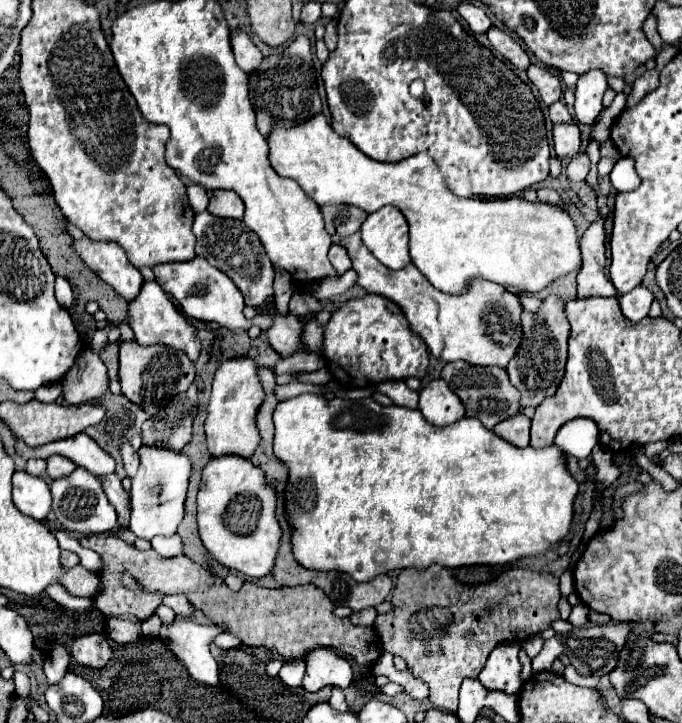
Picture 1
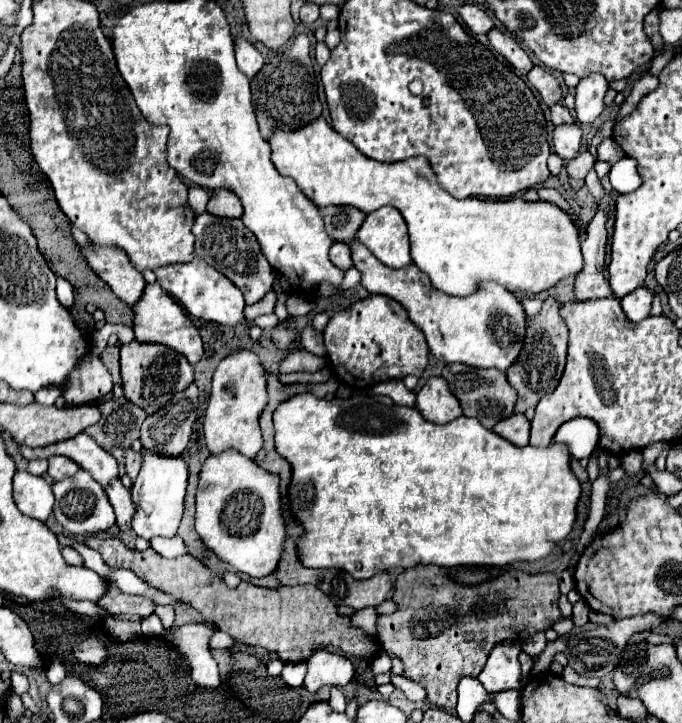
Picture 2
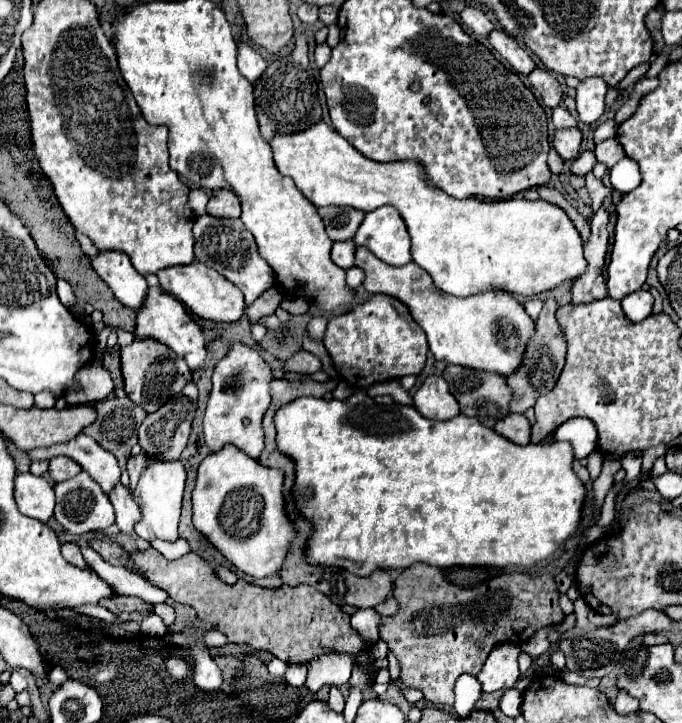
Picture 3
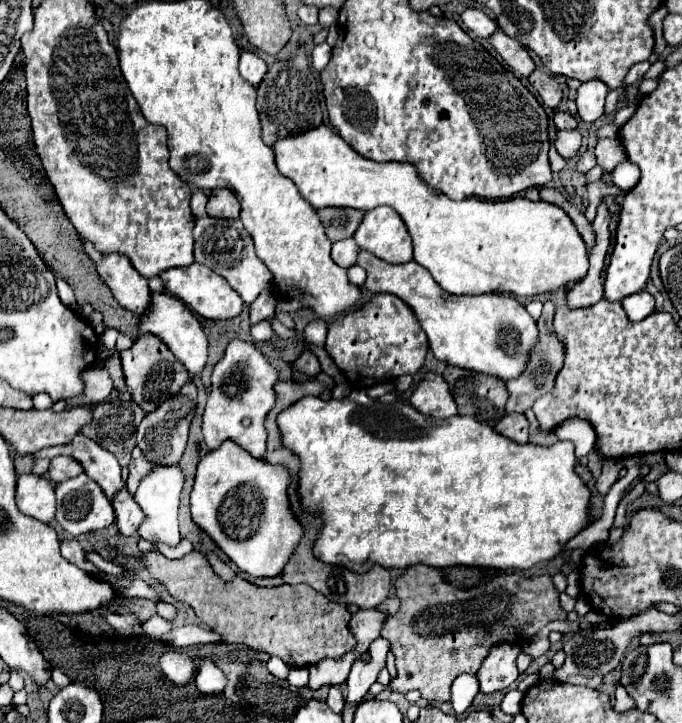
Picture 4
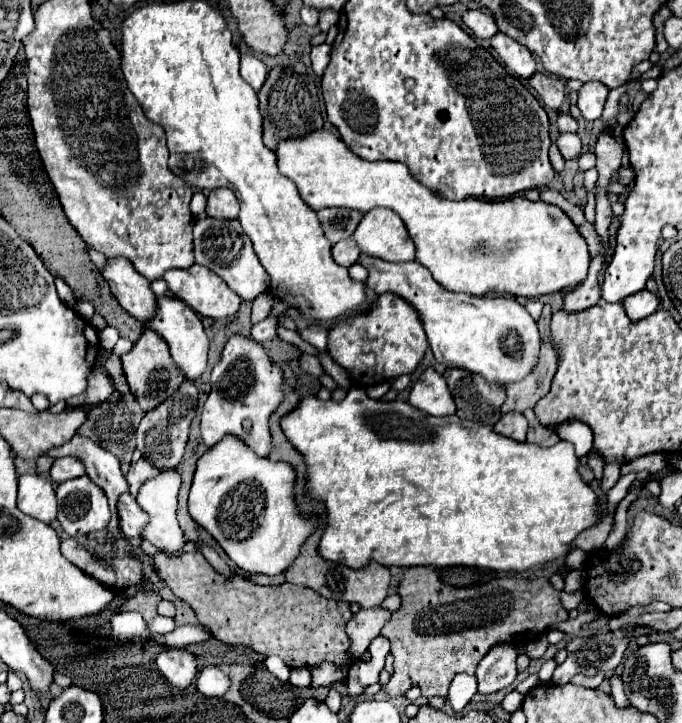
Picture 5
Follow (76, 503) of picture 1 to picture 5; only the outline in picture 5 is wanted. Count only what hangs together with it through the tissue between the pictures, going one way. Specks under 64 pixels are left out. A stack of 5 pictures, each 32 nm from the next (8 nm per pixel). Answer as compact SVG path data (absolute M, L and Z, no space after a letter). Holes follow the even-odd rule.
M88 476L60 482L56 488L58 522L70 536L84 536L104 530L110 520L108 500Z

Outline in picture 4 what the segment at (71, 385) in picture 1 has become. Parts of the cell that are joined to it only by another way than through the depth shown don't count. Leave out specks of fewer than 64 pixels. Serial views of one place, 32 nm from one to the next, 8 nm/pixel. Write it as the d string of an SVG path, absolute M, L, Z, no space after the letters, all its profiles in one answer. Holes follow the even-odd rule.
M96 366L88 368L88 372L84 372L84 382L86 382L84 392L78 398L66 400L70 406L76 406L76 404L94 406L104 402L112 392L112 378L104 368L96 368Z

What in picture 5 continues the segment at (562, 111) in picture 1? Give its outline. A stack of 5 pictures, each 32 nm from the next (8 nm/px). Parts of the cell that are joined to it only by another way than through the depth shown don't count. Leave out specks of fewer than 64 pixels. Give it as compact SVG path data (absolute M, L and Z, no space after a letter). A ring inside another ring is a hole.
M560 114L558 116L558 128L560 128L560 132L576 132L578 124L570 114Z

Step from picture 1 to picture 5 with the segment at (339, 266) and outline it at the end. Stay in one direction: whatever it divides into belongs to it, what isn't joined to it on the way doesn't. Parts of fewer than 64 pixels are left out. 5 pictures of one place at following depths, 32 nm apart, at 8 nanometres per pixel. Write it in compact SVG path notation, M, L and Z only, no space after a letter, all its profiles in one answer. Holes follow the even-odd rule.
M348 238L348 240L342 240L342 242L336 242L334 246L332 246L332 256L334 256L334 260L340 264L340 266L352 266L354 262L358 262L358 258L360 258L360 250L358 250L358 246L356 246L356 242L352 240L352 238Z

